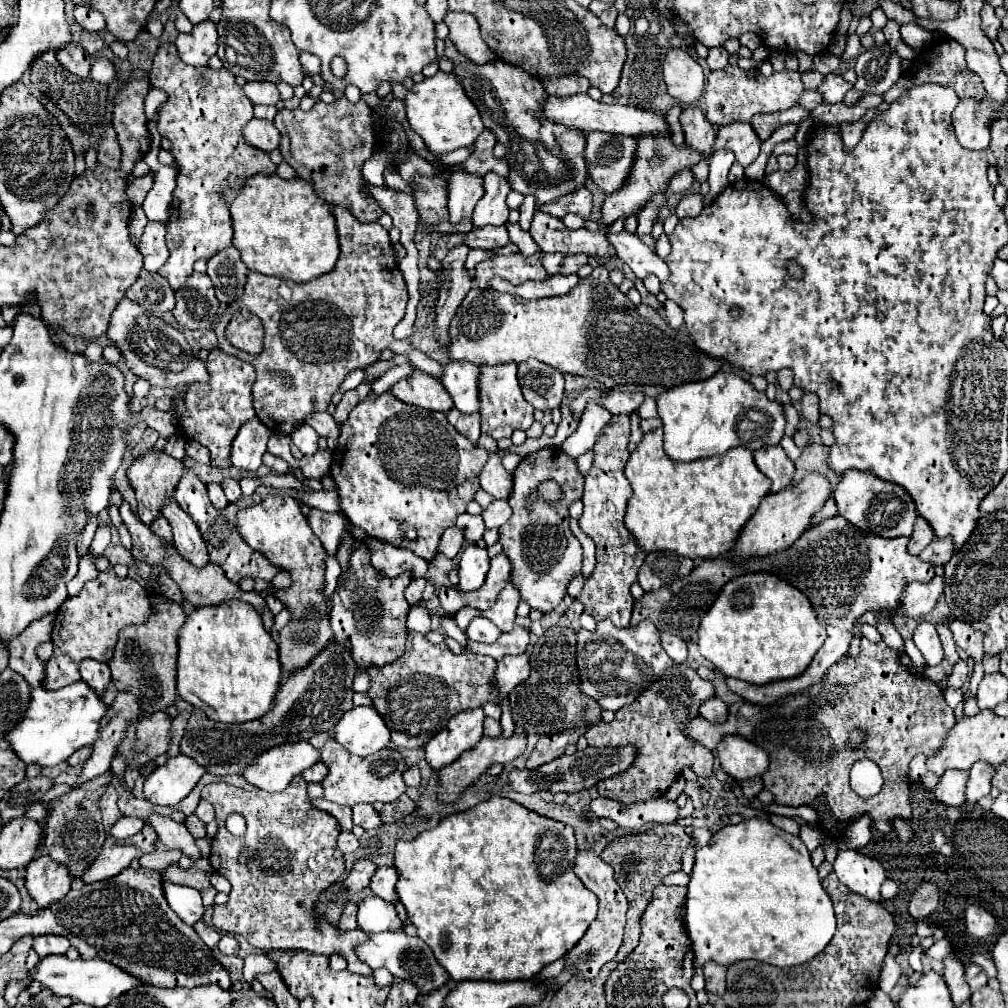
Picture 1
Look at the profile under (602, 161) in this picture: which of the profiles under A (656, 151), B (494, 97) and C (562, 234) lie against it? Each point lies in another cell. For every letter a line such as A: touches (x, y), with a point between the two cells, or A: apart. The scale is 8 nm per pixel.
A: touches (629, 169)
B: touches (584, 156)
C: apart

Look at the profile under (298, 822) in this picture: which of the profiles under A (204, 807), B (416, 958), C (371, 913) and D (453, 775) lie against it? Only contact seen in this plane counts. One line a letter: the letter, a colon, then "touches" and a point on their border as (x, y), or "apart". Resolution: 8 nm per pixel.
A: touches (212, 805)
B: touches (356, 954)
C: touches (362, 930)
D: apart

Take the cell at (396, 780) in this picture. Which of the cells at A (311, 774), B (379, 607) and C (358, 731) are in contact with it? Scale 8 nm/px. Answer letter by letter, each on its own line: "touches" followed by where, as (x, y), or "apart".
A: touches (328, 770)
B: apart
C: touches (354, 753)

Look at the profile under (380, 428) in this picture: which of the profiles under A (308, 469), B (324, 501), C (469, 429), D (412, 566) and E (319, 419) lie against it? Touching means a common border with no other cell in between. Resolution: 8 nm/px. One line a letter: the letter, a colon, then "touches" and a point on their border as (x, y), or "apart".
A: touches (330, 462)
B: touches (339, 499)
C: touches (458, 431)
D: touches (400, 547)
E: touches (338, 437)

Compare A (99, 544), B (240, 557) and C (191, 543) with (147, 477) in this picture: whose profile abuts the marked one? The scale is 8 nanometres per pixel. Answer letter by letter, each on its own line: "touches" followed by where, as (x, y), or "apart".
A: apart
B: touches (178, 480)
C: touches (164, 501)

